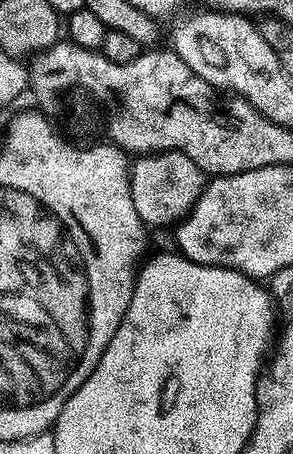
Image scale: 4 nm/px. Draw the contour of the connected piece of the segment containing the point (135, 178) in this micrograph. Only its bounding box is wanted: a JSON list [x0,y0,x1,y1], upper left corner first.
[129,151,207,227]

